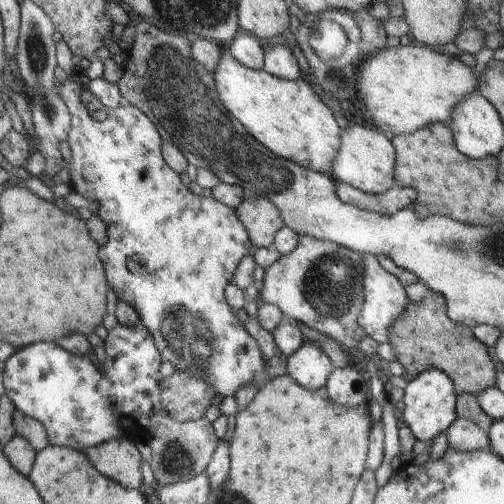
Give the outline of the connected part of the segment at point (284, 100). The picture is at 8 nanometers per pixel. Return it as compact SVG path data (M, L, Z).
M227 47L224 48L222 54L224 56L212 74L218 98L228 113L232 114L232 117L236 118L257 142L260 142L265 149L270 150L276 156L294 162L303 168L332 177L332 166L334 166L336 154L340 148L341 129L330 108L320 100L318 94L308 85L308 81L304 77L296 81L284 80L270 76L268 72L264 72L264 69L250 70L244 68L230 56Z

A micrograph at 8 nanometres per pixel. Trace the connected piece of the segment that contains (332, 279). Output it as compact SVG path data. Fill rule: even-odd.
M302 235L298 245L290 254L281 255L280 259L276 260L272 266L268 266L265 271L264 286L259 292L259 301L276 306L283 317L289 321L304 324L311 330L336 340L348 353L359 351L361 340L367 336L358 323L364 298L365 270L362 254L336 245L334 242Z

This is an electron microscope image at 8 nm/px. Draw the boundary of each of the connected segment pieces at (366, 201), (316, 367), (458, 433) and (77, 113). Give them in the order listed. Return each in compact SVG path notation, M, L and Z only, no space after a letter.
M336 182L335 189L342 203L350 204L358 209L374 211L384 216L390 216L399 210L412 207L416 200L416 189L396 184L382 194L367 193L344 182Z
M304 342L301 348L287 358L287 375L306 390L325 388L333 368L328 356L314 342Z
M457 419L447 430L448 446L460 452L493 450L482 428L467 419Z
M67 77L63 83L57 84L57 91L60 98L66 104L71 116L71 128L69 133L69 148L71 150L70 164L67 169L70 173L70 186L73 192L96 202L96 210L92 212L104 222L107 229L106 244L100 248L100 259L104 264L104 270L107 271L108 285L114 290L116 296L120 300L126 300L128 304L132 304L134 310L139 315L140 323L146 326L146 330L152 334L152 339L155 340L156 346L160 352L161 361L170 362L175 370L180 370L184 374L192 374L196 378L202 378L206 384L212 386L212 390L216 395L216 400L226 398L226 396L233 396L236 390L241 387L248 386L248 384L258 384L262 386L270 380L266 374L266 366L264 366L264 358L260 354L260 348L256 344L256 340L246 332L240 318L236 317L234 310L230 309L224 298L224 288L231 283L234 277L236 268L240 262L248 256L250 250L253 249L247 232L236 216L234 209L224 206L224 204L214 200L213 197L204 199L201 196L193 194L188 187L184 186L180 178L180 174L176 174L174 170L170 169L168 164L165 164L164 158L161 154L161 146L163 144L159 130L155 124L148 119L148 116L140 111L138 107L131 104L122 103L117 108L108 109L106 120L98 122L90 116L90 112L82 106L80 102L80 94L82 94L82 86L78 84L76 78Z

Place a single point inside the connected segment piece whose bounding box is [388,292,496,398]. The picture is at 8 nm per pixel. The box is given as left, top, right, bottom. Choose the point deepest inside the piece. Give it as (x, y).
(417, 336)

